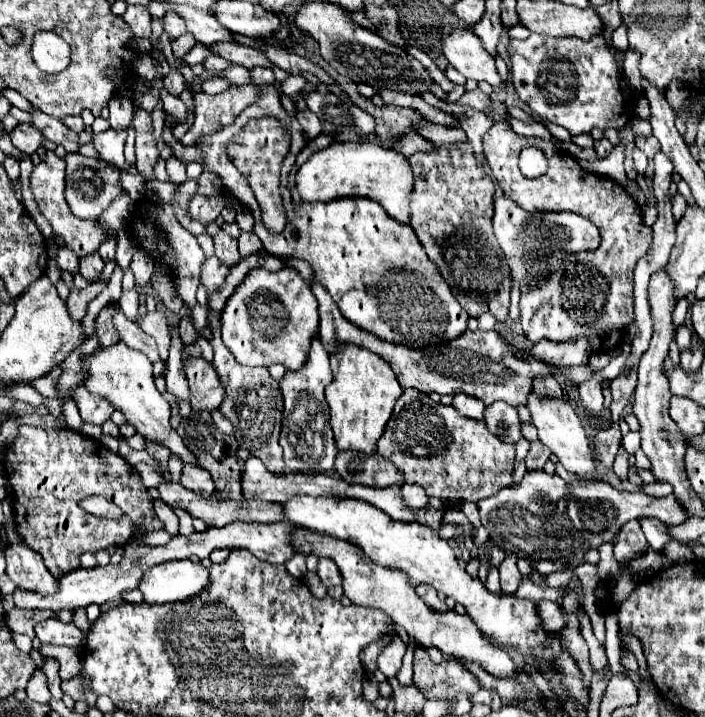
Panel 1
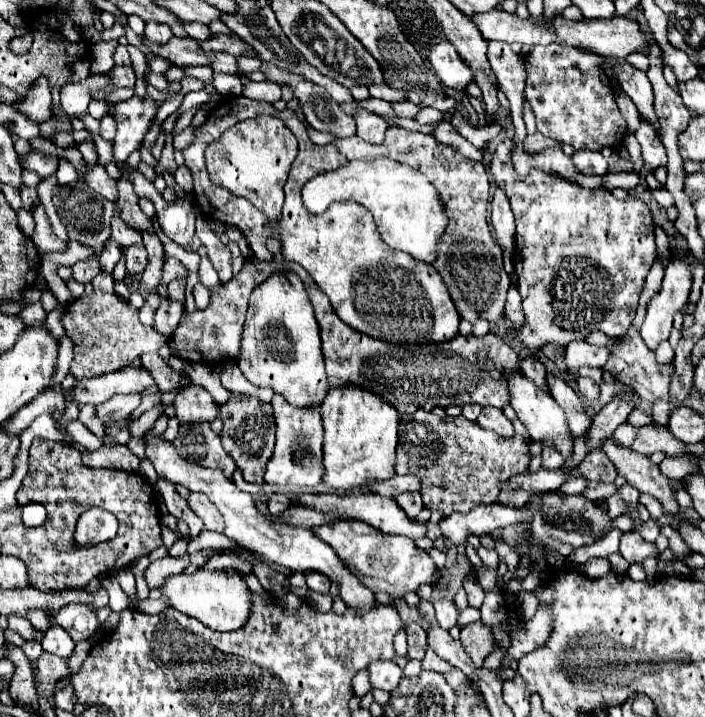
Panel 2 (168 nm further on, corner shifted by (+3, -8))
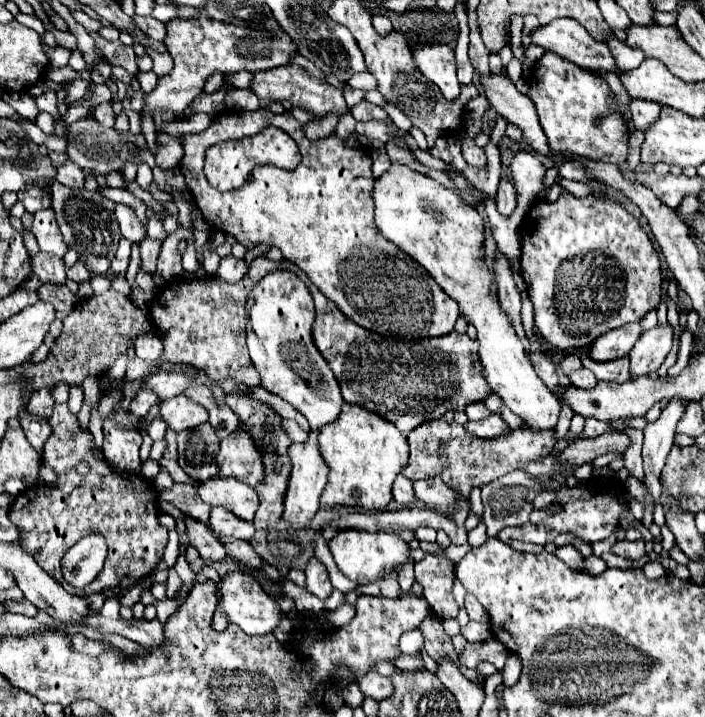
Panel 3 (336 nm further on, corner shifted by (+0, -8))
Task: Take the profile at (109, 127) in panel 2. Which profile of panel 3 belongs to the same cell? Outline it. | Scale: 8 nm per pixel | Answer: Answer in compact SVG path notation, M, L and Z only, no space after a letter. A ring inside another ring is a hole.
M111 102L99 104L99 106L93 110L93 114L95 114L95 120L97 120L101 126L113 128L113 124L115 124L115 112L113 112L113 108L111 108Z

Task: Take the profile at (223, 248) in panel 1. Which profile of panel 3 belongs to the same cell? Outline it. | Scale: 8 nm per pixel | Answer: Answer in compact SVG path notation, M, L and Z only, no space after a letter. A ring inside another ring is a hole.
M225 256L221 260L221 266L219 266L219 272L217 276L225 282L239 282L249 270L249 264L245 260L237 260L233 256Z

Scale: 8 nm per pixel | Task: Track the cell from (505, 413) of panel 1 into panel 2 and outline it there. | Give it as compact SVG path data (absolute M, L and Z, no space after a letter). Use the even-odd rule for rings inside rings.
M482 408L478 420L476 420L482 428L486 430L492 430L496 432L498 436L504 436L504 438L510 438L514 434L514 426L512 422L504 416L502 410L496 410L496 408Z

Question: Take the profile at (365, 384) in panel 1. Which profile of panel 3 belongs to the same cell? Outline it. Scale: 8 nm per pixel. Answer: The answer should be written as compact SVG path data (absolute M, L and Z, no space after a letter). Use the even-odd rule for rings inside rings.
M345 404L339 418L319 428L319 450L329 466L329 482L321 496L321 508L361 506L371 512L383 512L391 502L391 484L407 464L407 438L395 424L361 408Z

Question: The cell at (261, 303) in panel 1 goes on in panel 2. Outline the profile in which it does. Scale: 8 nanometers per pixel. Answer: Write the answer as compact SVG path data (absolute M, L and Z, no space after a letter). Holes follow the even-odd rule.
M274 274L254 288L236 364L254 386L270 386L294 406L310 406L324 400L328 380L320 348L320 330L310 298L296 274Z

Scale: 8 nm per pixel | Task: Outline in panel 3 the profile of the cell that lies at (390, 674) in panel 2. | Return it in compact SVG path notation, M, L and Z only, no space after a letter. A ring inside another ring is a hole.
M367 672L357 684L359 684L359 690L363 692L363 696L375 698L375 700L387 698L391 694L391 690L393 690L391 680L381 676L381 674L375 674L375 672Z

